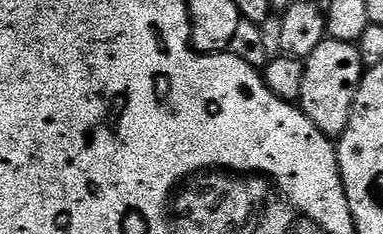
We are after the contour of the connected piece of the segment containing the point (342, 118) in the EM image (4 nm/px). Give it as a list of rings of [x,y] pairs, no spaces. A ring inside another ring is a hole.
[[[327,37],[321,42],[319,49],[315,49],[315,53],[311,53],[309,58],[304,60],[304,65],[300,109],[325,135],[340,137],[347,129],[361,78],[367,70],[361,54],[357,52],[357,44]]]

